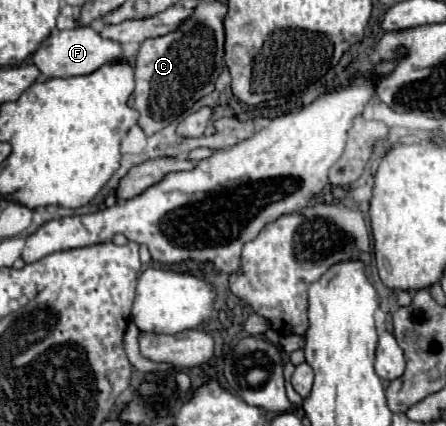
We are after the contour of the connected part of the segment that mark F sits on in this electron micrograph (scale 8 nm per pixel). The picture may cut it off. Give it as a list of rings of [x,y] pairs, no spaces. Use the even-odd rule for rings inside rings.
[[[79,27],[71,31],[59,31],[43,41],[43,45],[33,53],[33,63],[41,69],[45,77],[73,77],[73,75],[89,75],[97,71],[105,63],[125,61],[123,47],[117,41],[101,37],[95,29]]]

